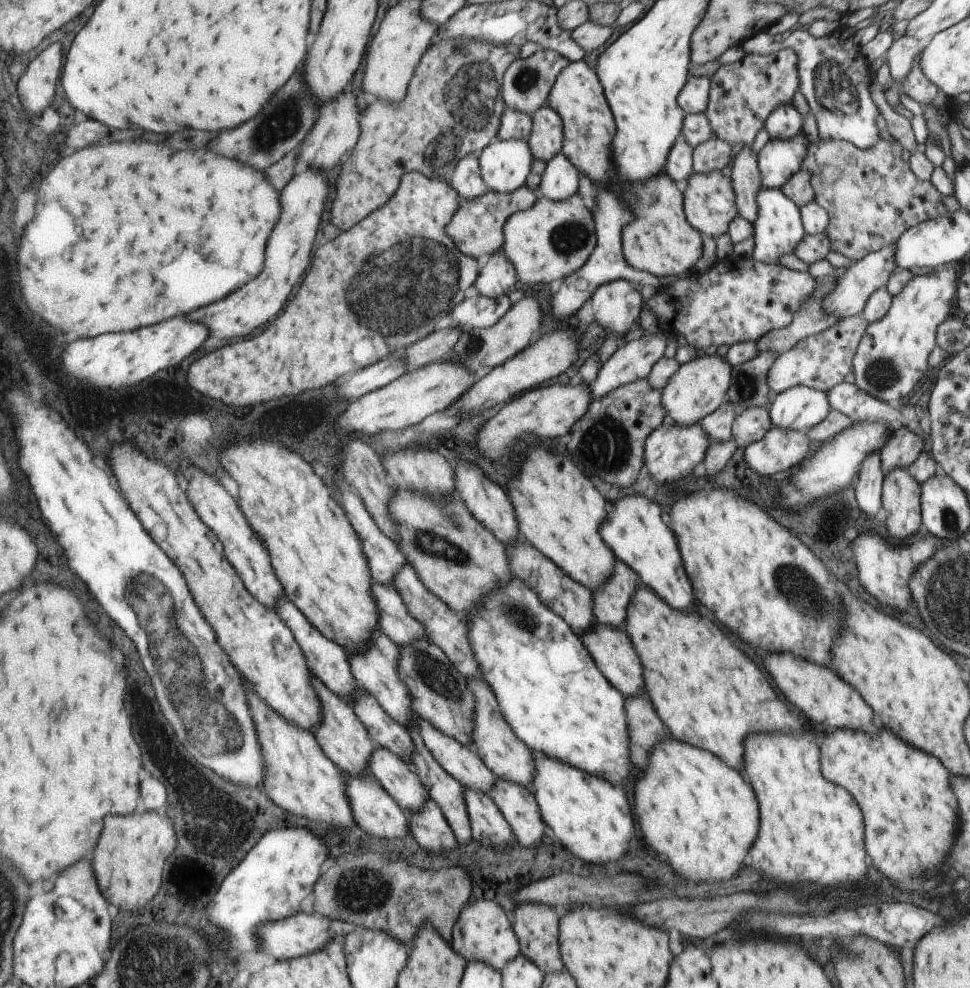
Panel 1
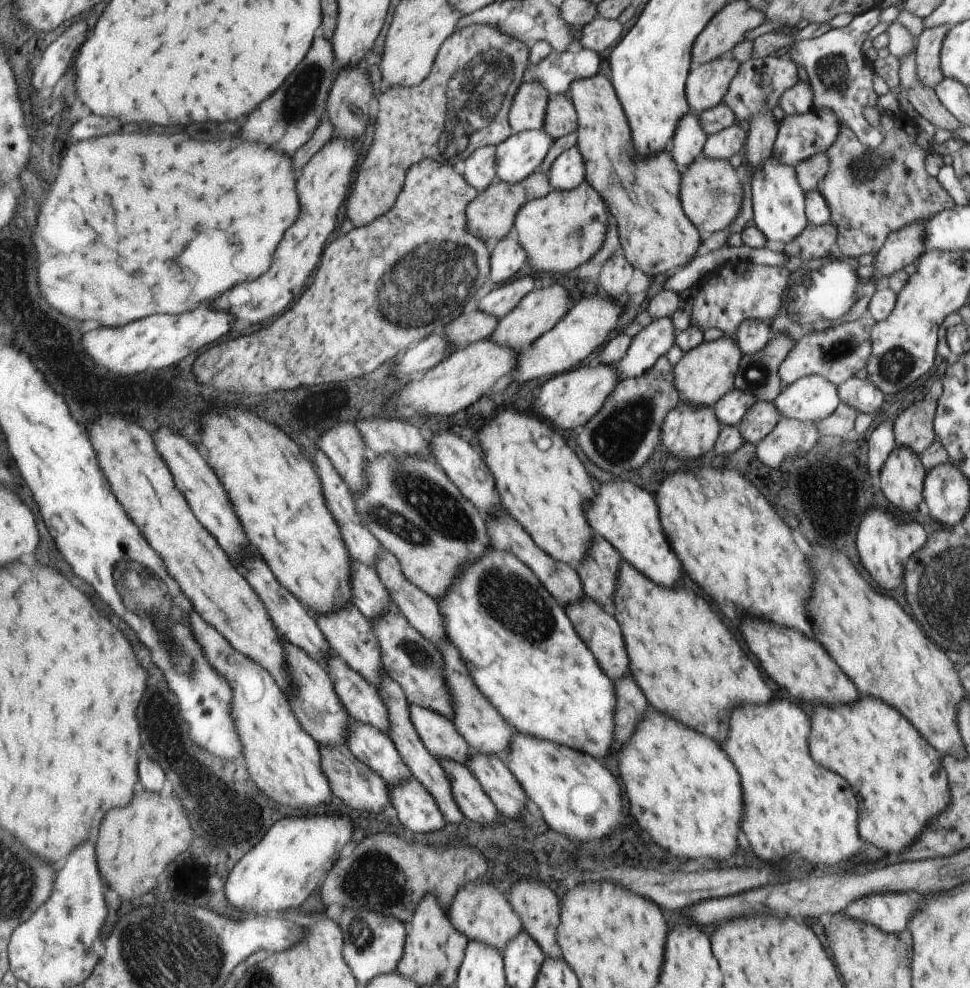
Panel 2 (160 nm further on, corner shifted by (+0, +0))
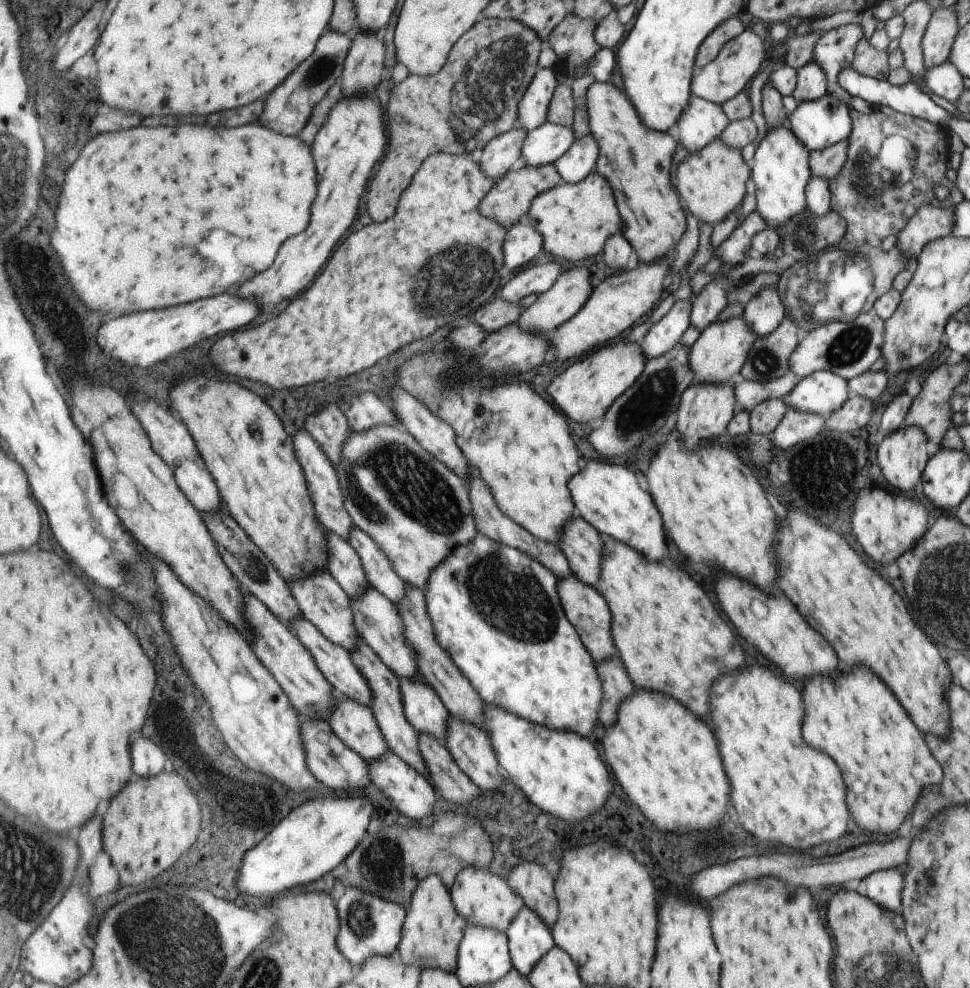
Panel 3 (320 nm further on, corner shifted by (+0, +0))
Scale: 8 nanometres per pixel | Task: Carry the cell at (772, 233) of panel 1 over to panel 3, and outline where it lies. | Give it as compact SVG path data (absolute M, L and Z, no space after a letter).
M787 123L767 129L754 149L751 191L756 198L755 210L766 222L767 228L767 224L772 224L773 230L780 231L781 226L807 206L804 193L811 180L809 164L811 152L806 144L794 135Z

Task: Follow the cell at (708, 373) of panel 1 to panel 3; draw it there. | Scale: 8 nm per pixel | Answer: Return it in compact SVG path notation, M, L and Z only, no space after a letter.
M741 315L708 324L692 344L688 356L688 363L696 374L697 383L718 383L737 379L749 348L756 338L756 332L748 327Z

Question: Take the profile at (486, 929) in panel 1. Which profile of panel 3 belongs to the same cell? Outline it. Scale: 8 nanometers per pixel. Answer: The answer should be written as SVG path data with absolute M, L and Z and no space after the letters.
M468 866L456 878L451 890L457 910L469 923L505 931L525 905L524 898L513 890L508 879L488 871L488 868Z

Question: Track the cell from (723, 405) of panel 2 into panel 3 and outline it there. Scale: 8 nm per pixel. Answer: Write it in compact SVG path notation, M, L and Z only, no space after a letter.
M787 371L779 378L767 382L748 381L737 378L734 384L736 406L749 412L754 406L767 399L781 399L796 386L797 378L793 371Z

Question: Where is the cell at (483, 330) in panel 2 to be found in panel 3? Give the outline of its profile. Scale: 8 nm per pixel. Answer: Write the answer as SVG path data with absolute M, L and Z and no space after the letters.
M498 295L478 309L471 319L477 321L488 334L491 334L511 323L517 323L525 310L527 309L519 302L511 302Z

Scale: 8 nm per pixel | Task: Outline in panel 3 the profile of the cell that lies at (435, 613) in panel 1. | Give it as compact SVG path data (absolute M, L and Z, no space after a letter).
M357 525L352 528L348 541L360 554L368 582L397 604L404 597L407 583L394 571L384 550Z

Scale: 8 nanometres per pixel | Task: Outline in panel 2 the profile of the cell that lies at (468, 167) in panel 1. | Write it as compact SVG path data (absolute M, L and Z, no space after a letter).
M498 145L481 147L464 162L463 175L479 192L497 180L497 149Z

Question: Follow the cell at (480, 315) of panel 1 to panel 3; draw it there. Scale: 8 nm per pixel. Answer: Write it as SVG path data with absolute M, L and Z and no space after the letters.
M559 262L537 264L518 272L501 290L499 296L511 302L519 302L529 294L542 295L556 285L563 266Z

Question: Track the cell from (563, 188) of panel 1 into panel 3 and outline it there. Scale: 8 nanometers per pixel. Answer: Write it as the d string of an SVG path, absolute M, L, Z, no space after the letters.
M589 132L575 139L565 154L556 162L565 183L574 183L596 170L598 161L598 142Z

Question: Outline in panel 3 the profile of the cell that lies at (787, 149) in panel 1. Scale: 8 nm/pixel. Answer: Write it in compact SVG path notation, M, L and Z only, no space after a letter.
M823 95L812 101L801 101L790 116L787 124L794 135L806 144L810 150L825 148L840 140L847 139L852 129L852 120L849 117L851 110L844 102L831 95Z

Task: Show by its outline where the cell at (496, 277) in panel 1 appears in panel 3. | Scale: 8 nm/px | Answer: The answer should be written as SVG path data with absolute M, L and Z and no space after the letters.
M525 218L508 230L504 242L506 272L519 270L533 262L541 250L544 250L544 238L541 232Z

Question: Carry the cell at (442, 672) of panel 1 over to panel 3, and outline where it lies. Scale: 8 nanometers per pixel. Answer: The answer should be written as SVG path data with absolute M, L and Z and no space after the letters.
M369 585L362 595L350 601L358 633L374 648L384 663L399 677L412 679L421 677L416 652L406 643L404 622L396 604L372 585Z

